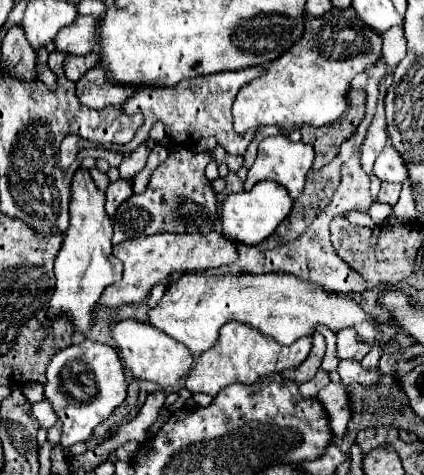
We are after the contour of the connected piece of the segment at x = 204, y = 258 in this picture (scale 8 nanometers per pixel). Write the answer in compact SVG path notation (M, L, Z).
M220 232L210 234L154 234L146 238L126 240L112 248L114 256L124 264L124 278L104 290L100 296L100 306L118 308L126 304L140 304L144 296L152 290L156 282L174 272L202 272L210 268L220 268L236 260L236 242L226 240Z

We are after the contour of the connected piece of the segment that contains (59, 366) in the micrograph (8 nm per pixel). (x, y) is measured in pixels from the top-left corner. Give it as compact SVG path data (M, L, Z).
M88 338L56 352L50 360L50 370L46 376L46 398L52 402L54 412L62 420L62 446L88 440L92 430L126 398L126 376L116 350Z

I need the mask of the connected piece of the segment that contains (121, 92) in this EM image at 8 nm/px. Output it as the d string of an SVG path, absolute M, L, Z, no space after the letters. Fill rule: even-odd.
M94 66L76 82L76 94L88 108L104 108L108 104L120 108L124 100L134 94L136 88L124 84L112 84L100 66Z

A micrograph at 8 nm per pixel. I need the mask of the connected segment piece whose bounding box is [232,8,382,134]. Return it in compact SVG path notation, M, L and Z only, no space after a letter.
M352 8L330 10L324 16L306 16L302 40L286 54L270 62L266 74L240 88L232 114L234 130L244 134L258 126L276 124L282 130L310 124L324 126L338 120L348 108L350 80L368 70L382 56L382 34L360 24Z

